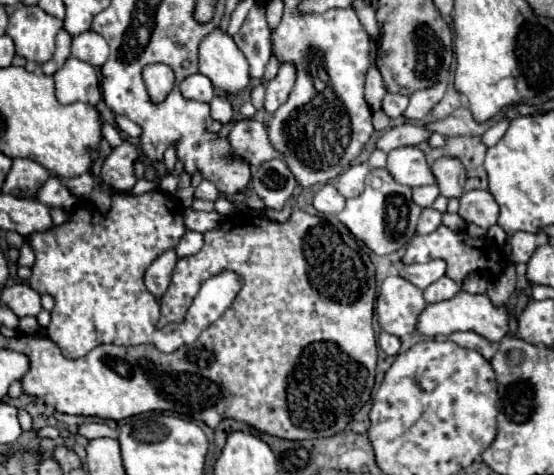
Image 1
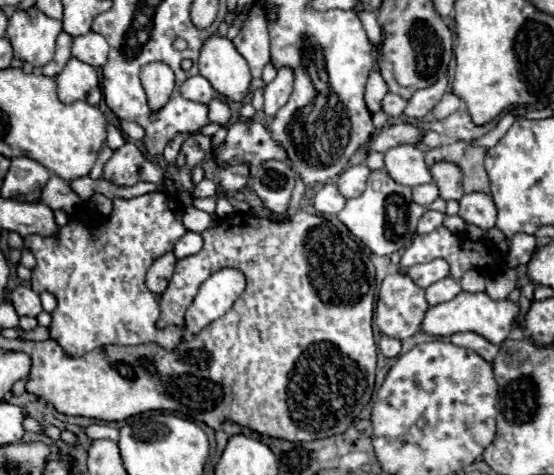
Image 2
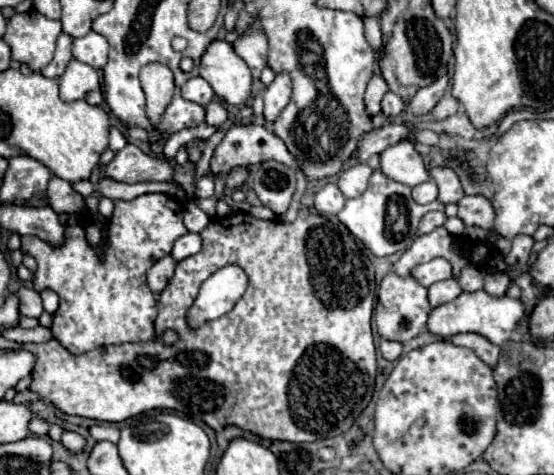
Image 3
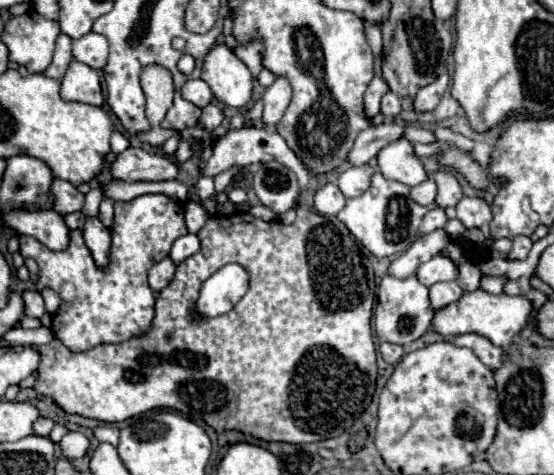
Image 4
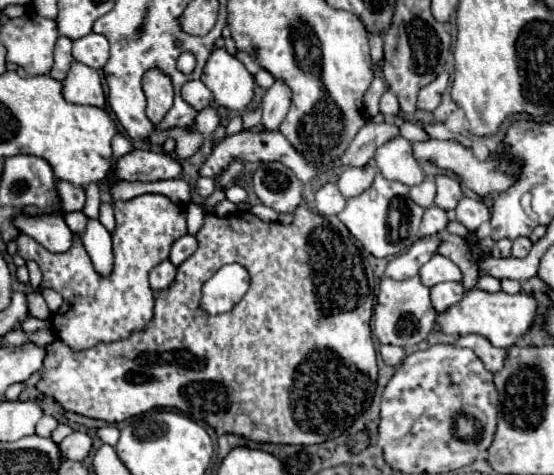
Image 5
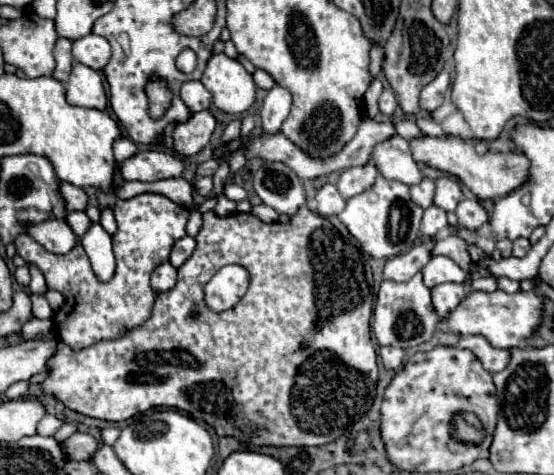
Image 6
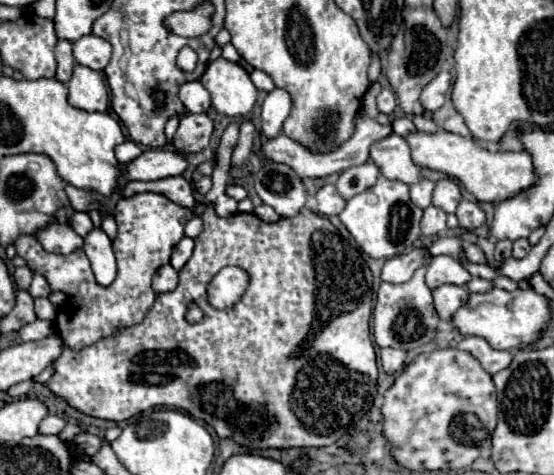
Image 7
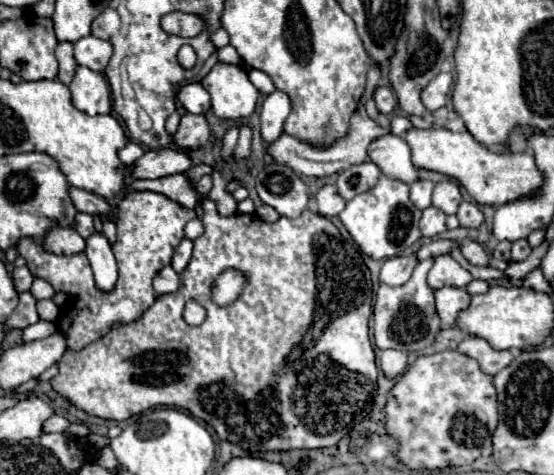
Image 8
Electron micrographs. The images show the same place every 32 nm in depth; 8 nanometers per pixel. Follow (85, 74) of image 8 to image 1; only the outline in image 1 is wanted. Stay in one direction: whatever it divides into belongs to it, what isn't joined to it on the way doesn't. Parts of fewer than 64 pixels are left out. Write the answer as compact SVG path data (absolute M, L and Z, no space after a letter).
M68 58L64 66L54 72L54 84L56 84L56 98L60 104L72 104L72 102L86 102L96 104L100 100L100 86L96 70L78 58Z

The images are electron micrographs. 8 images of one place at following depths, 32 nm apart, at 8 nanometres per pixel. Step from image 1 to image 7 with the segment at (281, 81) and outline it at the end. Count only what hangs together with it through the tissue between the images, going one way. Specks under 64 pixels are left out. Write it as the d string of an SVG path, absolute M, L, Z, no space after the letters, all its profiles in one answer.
M274 88L268 92L264 104L262 104L262 134L268 138L274 138L280 134L284 120L290 114L290 94L282 88Z

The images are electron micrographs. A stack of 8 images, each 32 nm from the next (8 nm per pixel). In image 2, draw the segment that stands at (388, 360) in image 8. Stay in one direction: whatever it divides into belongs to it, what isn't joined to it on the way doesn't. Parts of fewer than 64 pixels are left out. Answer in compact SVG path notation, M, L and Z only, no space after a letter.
M380 336L380 350L384 352L384 356L388 358L396 358L400 354L400 340L392 338L392 336Z

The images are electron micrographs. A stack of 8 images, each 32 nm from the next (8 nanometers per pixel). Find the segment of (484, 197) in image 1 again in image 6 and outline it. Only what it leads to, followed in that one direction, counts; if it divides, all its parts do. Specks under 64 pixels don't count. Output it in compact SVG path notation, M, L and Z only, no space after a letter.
M462 200L456 208L458 224L468 230L478 230L484 222L488 222L488 212L480 200Z

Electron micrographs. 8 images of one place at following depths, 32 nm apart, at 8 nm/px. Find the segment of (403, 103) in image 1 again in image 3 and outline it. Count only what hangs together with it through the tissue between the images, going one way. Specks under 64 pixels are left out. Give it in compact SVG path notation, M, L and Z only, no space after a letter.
M388 92L382 98L382 112L386 116L400 116L404 112L404 100L400 100L400 96L396 96L394 92Z

